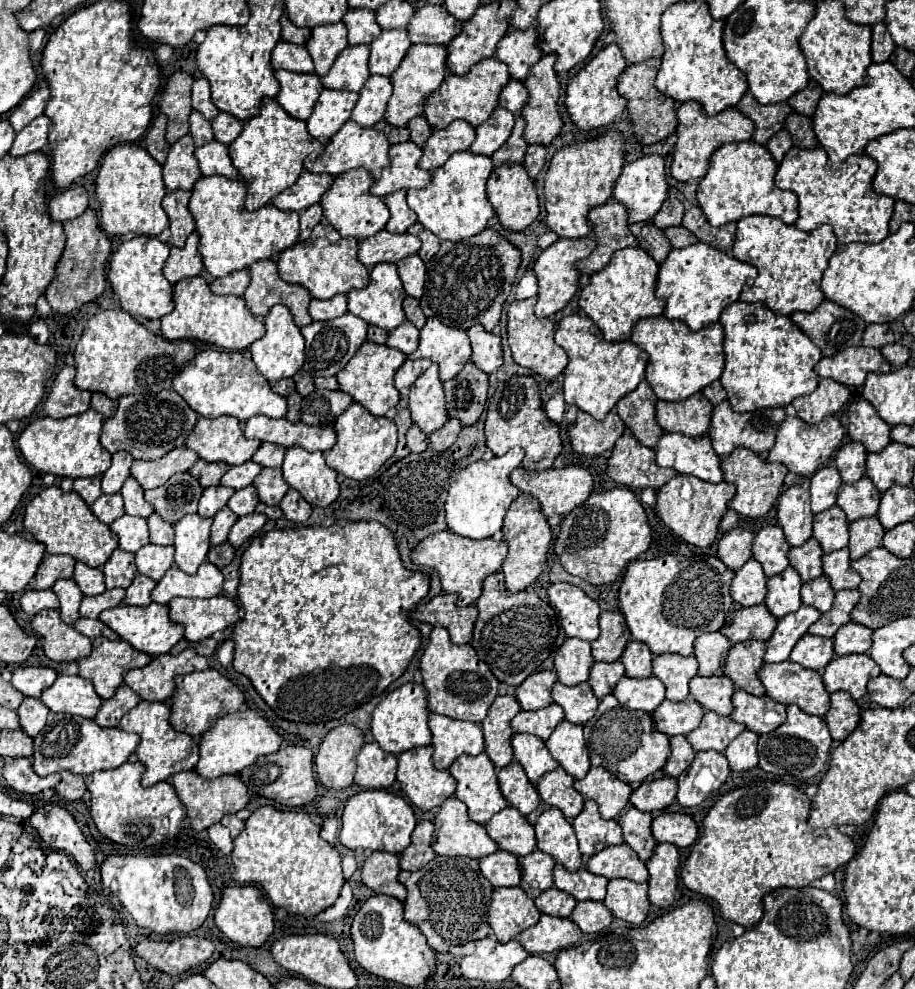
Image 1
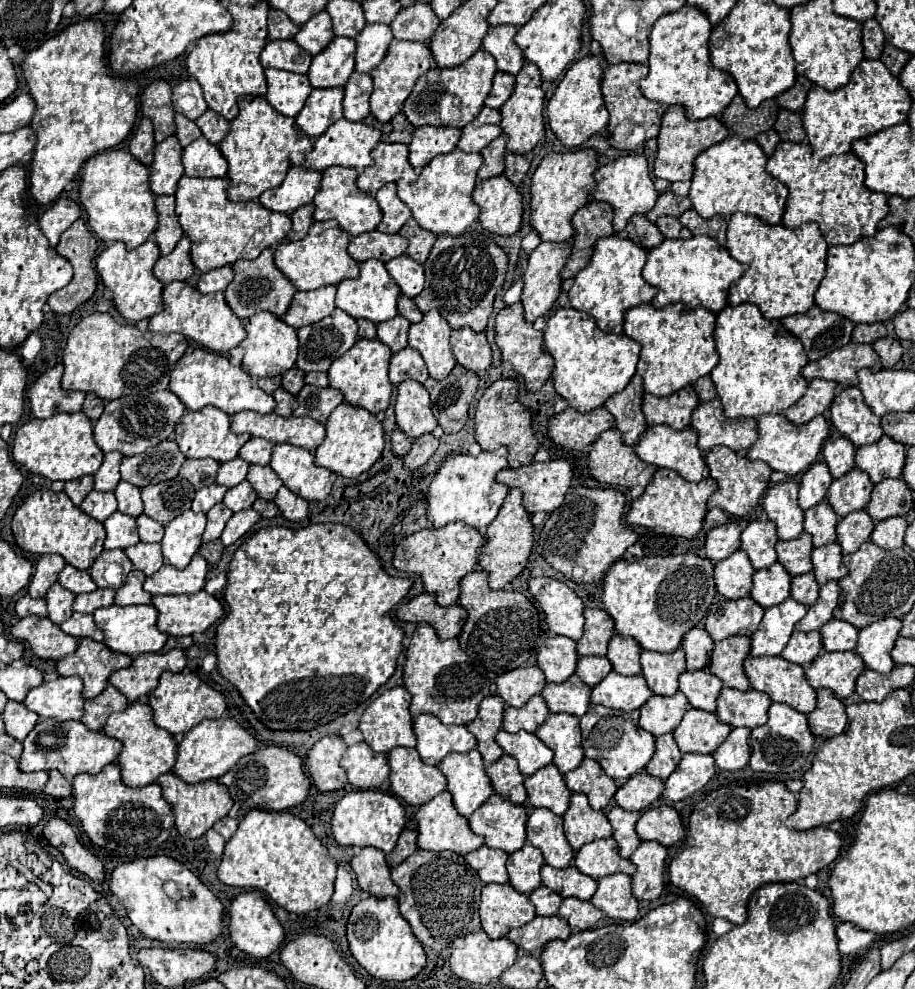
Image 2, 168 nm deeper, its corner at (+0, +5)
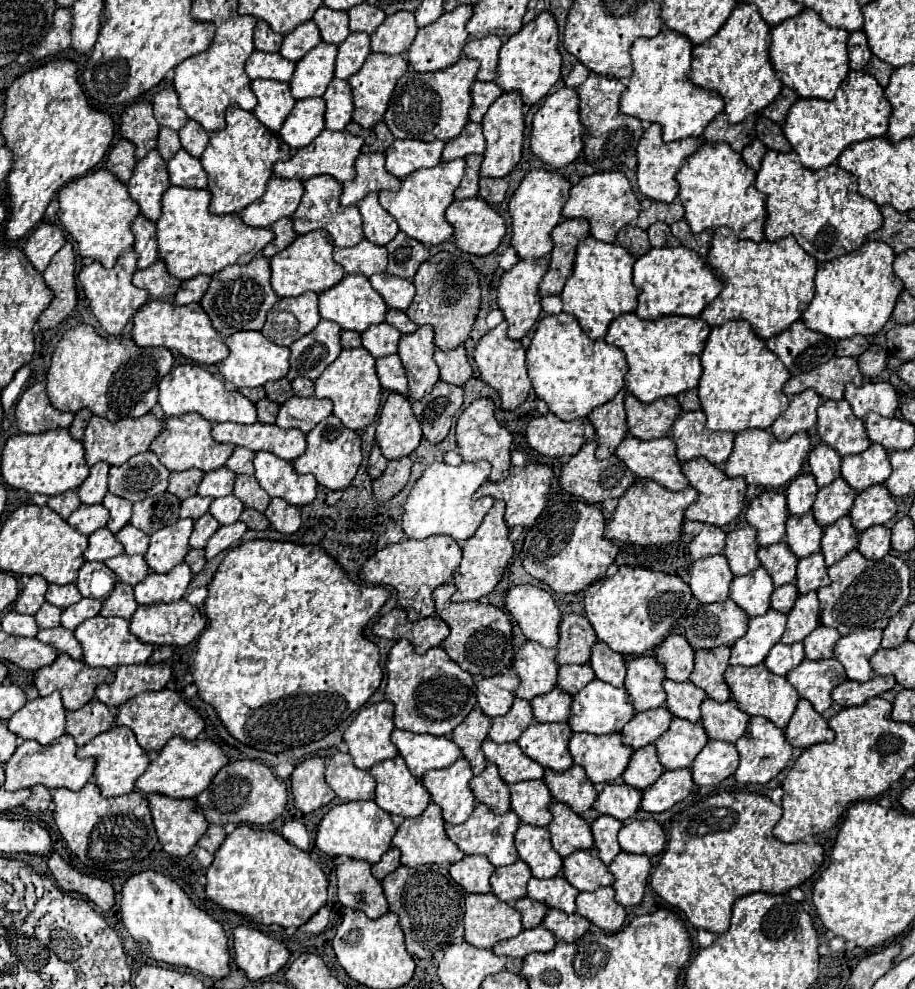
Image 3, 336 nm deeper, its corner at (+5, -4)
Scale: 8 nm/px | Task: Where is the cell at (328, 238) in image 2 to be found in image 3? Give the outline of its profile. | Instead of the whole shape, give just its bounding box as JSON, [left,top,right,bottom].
[271,230,345,298]

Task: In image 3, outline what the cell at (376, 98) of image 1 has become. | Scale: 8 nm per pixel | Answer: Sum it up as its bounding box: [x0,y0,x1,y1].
[321,78,353,130]

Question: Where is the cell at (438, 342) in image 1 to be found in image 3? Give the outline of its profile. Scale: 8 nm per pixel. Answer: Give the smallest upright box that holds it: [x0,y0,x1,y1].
[397,326,439,400]

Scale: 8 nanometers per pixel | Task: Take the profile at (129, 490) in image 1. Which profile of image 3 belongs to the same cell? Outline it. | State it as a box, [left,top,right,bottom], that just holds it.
[103,494,131,532]

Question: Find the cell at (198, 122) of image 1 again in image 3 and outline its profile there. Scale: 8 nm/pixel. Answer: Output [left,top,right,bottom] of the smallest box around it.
[157,128,181,162]

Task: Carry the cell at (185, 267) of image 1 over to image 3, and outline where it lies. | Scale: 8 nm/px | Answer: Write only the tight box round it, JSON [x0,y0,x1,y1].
[133,260,181,298]

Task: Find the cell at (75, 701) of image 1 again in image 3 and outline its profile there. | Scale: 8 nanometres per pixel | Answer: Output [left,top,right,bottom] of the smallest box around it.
[7,692,67,746]

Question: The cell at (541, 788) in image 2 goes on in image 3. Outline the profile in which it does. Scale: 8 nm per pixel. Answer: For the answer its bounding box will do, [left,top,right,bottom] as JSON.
[509,780,553,826]

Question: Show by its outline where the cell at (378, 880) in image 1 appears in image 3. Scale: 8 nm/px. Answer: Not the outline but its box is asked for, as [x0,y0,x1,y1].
[337,860,389,918]

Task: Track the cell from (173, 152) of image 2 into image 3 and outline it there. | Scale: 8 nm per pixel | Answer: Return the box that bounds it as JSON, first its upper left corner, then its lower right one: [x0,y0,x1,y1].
[127,150,169,222]

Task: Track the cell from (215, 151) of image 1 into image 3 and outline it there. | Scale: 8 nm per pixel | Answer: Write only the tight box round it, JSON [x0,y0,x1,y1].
[167,150,207,188]

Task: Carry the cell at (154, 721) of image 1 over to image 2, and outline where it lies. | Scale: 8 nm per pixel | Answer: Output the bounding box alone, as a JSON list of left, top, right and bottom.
[104,703,178,787]

